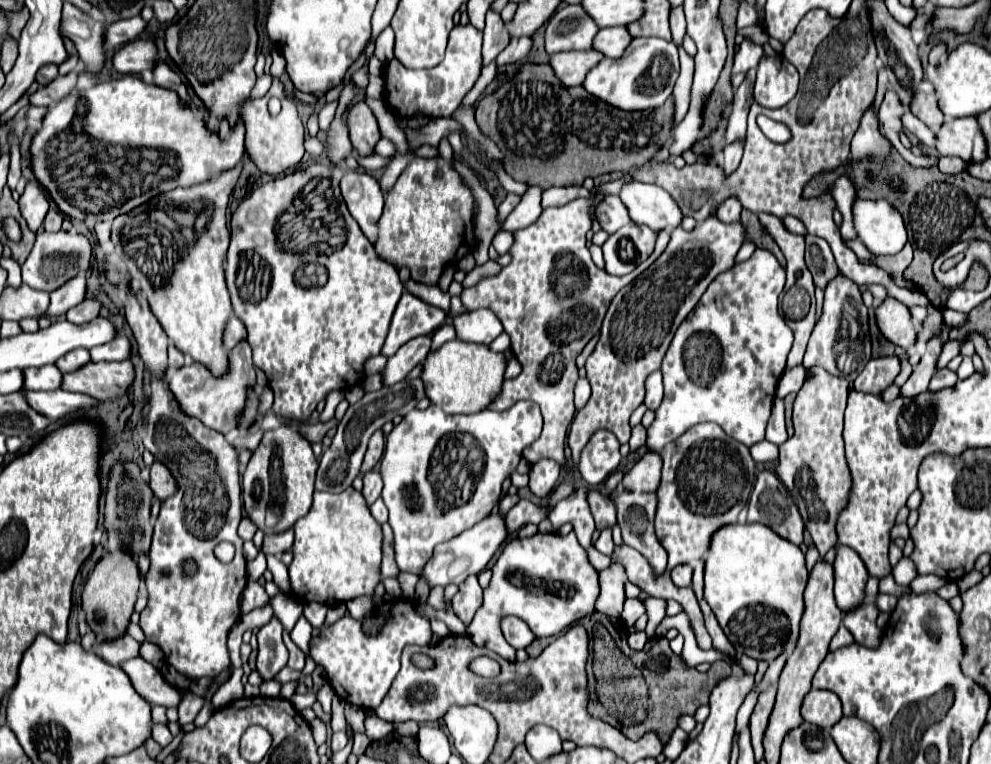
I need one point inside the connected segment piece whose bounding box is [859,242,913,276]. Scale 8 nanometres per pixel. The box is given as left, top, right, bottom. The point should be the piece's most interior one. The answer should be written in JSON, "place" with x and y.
{"place":[895,265]}

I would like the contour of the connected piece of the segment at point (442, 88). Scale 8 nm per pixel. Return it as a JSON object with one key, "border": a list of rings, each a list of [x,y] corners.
{"border":[[[457,24],[449,36],[449,46],[447,46],[447,52],[445,52],[445,60],[441,64],[437,64],[433,70],[407,70],[405,66],[401,66],[395,58],[385,66],[385,102],[389,98],[389,104],[393,104],[393,110],[405,118],[413,118],[417,112],[423,112],[431,118],[449,118],[455,108],[461,104],[461,100],[465,98],[465,94],[473,88],[473,84],[477,82],[479,74],[481,74],[481,38],[483,34],[473,28],[471,24]]]}

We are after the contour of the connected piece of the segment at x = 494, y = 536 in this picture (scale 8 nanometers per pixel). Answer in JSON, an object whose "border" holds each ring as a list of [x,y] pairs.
{"border":[[[491,512],[487,518],[483,518],[481,522],[477,522],[473,528],[465,530],[463,534],[455,536],[449,542],[443,542],[435,548],[431,560],[425,564],[423,572],[419,574],[419,578],[423,578],[429,588],[435,586],[447,586],[447,584],[461,584],[467,576],[471,574],[479,574],[481,570],[487,568],[489,560],[493,558],[493,554],[497,552],[497,548],[505,542],[505,538],[509,536],[507,526],[505,526],[505,514],[501,512]]]}

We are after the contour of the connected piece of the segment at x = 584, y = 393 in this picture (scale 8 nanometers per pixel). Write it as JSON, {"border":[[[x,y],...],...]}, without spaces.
{"border":[[[579,378],[575,384],[575,408],[581,410],[581,406],[587,404],[587,398],[591,396],[591,388],[589,388],[589,380],[587,378]]]}

